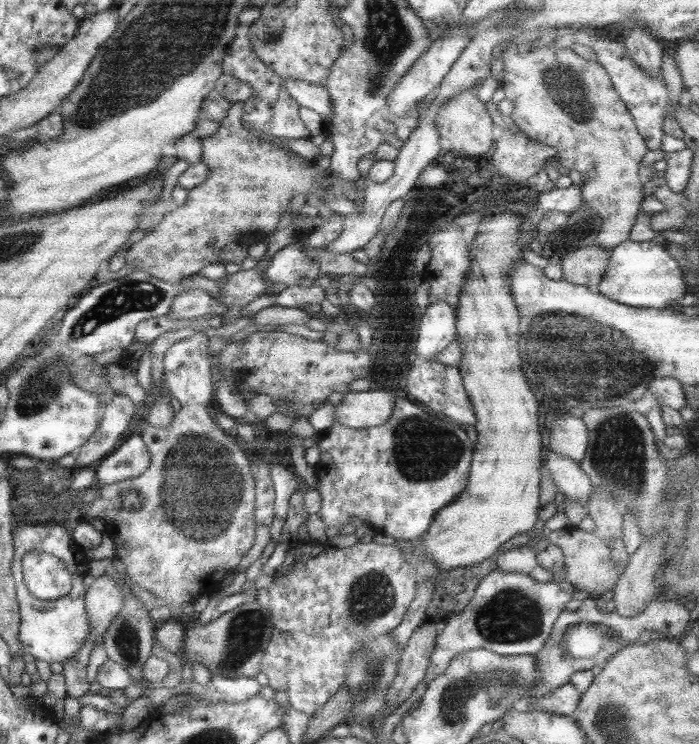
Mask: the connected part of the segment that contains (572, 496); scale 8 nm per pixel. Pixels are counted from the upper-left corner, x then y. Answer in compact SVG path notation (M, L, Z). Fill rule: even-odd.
M547 450L540 460L543 460L542 466L548 471L557 493L561 493L565 501L585 507L593 486L578 464L569 458L554 454L551 450Z

